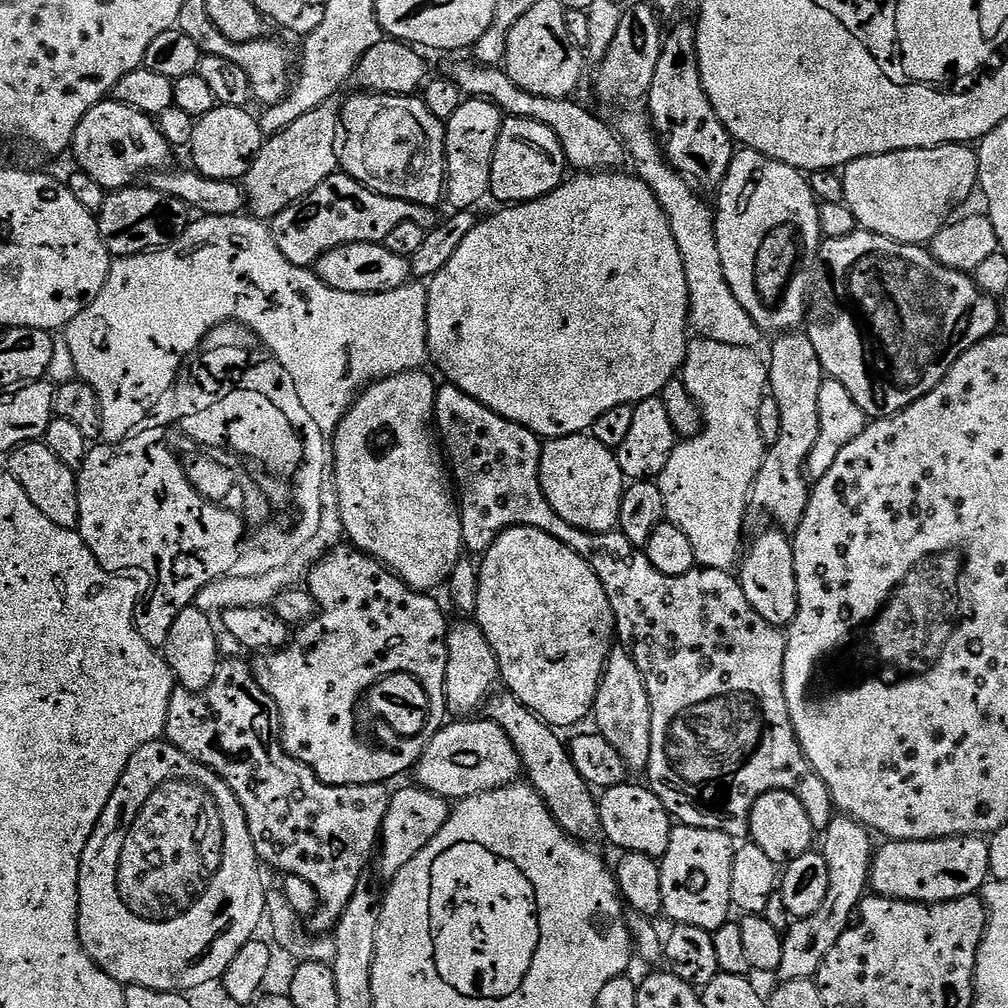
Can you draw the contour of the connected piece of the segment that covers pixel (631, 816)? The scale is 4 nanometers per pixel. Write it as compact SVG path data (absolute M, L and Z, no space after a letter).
M625 782L618 786L610 786L599 793L603 839L620 848L621 853L633 852L653 858L663 858L666 854L666 846L670 846L674 817L666 810L662 798L658 798L658 794L652 792L651 787L643 783L642 785L632 783Z

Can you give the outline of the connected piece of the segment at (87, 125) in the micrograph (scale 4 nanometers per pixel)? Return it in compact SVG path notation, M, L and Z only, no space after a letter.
M106 98L101 104L96 104L88 111L86 118L78 122L76 133L72 135L71 155L76 155L79 171L90 174L98 186L105 190L117 188L130 188L137 183L139 178L147 177L149 172L158 172L169 167L168 164L174 155L174 149L168 139L160 133L160 125L153 117L144 112L134 110L129 104L119 104L118 101Z

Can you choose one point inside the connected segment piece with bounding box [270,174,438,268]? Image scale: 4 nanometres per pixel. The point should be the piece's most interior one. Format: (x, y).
(339, 211)

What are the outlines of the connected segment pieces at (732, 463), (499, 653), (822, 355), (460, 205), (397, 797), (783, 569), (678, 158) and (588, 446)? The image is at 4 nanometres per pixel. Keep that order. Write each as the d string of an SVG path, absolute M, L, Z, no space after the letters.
M696 338L689 343L684 359L682 379L686 390L700 404L704 411L704 428L698 435L684 438L670 454L670 462L661 470L658 483L664 499L667 523L678 526L694 550L697 565L723 572L735 569L742 556L740 535L744 532L744 515L750 512L752 487L764 461L766 445L758 422L758 410L766 399L768 386L768 366L759 351L742 346L725 346Z
M508 528L488 547L487 552L483 553L479 565L478 606L476 607L474 620L486 634L486 638L490 642L494 654L498 658L500 678L506 685L507 691L517 696L530 711L537 712L545 722L551 724L557 730L572 728L575 724L582 723L587 716L589 719L593 715L596 706L596 695L598 694L600 680L604 676L604 667L614 647L612 636L614 640L614 637L617 635L616 619L612 613L610 598L606 594L606 590L602 586L598 574L594 574L594 570L569 544L558 542L558 538L554 538L537 528Z
M857 230L851 232L846 238L824 240L820 245L820 253L816 255L816 263L811 295L815 300L814 312L817 312L820 317L812 325L811 323L807 325L806 334L810 342L814 342L814 350L818 350L818 358L824 368L825 377L842 382L842 386L850 390L850 398L854 398L854 402L862 406L864 415L869 418L887 418L904 412L914 402L930 394L930 390L937 388L948 376L948 371L952 369L954 362L958 362L958 358L966 354L966 350L970 350L1000 328L1000 306L997 297L983 292L969 273L942 266L942 262L935 260L927 247L919 244L899 244L898 241L885 236Z
M465 99L456 113L446 122L444 141L448 159L446 200L456 210L472 210L483 196L491 193L490 172L494 162L494 148L505 117L490 100Z
M419 786L411 787L395 789L391 793L389 809L380 827L378 860L380 856L380 872L388 878L396 877L402 866L406 866L406 862L413 860L436 837L442 826L446 826L450 815L449 801Z
M771 531L762 533L749 548L747 545L738 568L738 579L746 594L746 602L750 602L750 606L762 614L766 622L784 630L794 622L800 609L798 582L794 574L794 550L787 531Z
M691 27L676 28L672 33L669 31L665 35L662 54L658 58L658 67L654 69L654 82L650 82L650 90L646 97L647 104L647 115L657 137L662 141L662 151L668 163L693 185L701 184L704 188L719 189L734 155L734 141L726 126L722 126L702 84L696 33Z
M590 434L549 439L540 449L540 481L550 506L562 519L570 522L570 526L595 534L613 531L619 525L620 500L624 497L626 477L618 466L615 451L602 446L602 442Z

